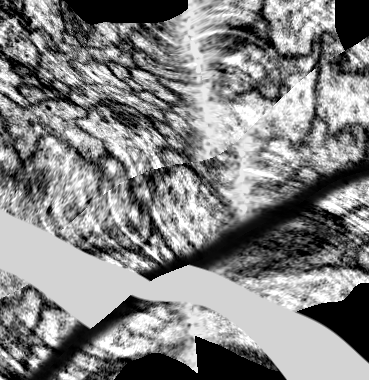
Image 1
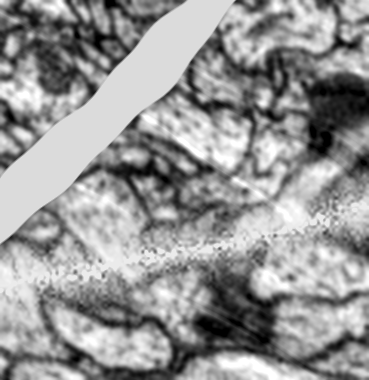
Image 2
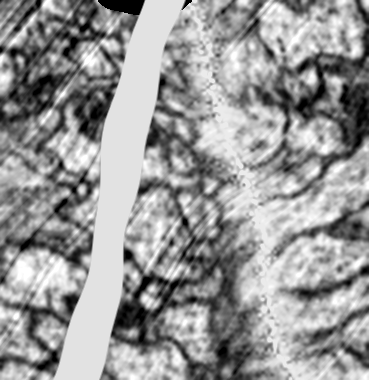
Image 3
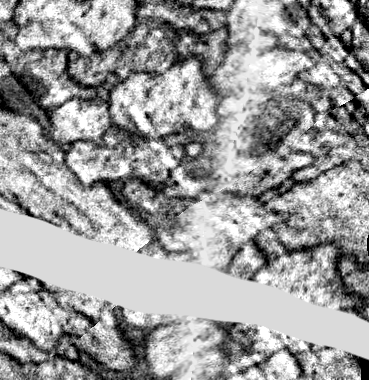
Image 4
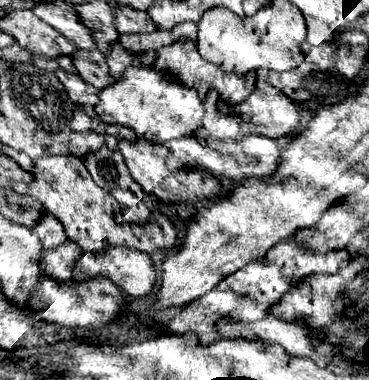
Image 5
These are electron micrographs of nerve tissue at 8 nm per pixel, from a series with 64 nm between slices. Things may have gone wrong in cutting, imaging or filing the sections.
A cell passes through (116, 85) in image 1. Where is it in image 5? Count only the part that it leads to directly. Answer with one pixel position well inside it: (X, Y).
(36, 36)

